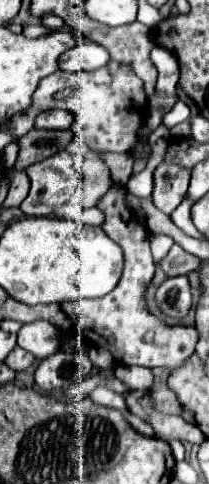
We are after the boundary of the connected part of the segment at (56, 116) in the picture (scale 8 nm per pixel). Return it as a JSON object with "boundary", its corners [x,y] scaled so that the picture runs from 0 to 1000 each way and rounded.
{"boundary":[[[292,225],[215,229],[206,238],[187,238],[187,246],[167,246],[167,262],[177,267],[254,267],[254,271],[330,267],[340,262],[340,233],[311,233]]]}

